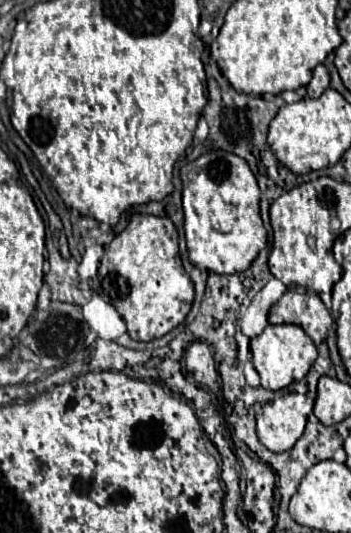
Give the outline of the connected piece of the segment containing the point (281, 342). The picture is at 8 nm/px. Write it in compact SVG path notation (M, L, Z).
M269 324L257 338L251 340L251 352L253 352L253 366L261 376L261 386L267 390L281 390L291 382L305 378L311 364L317 358L317 346L303 332L303 328L295 324L281 324L281 326Z

